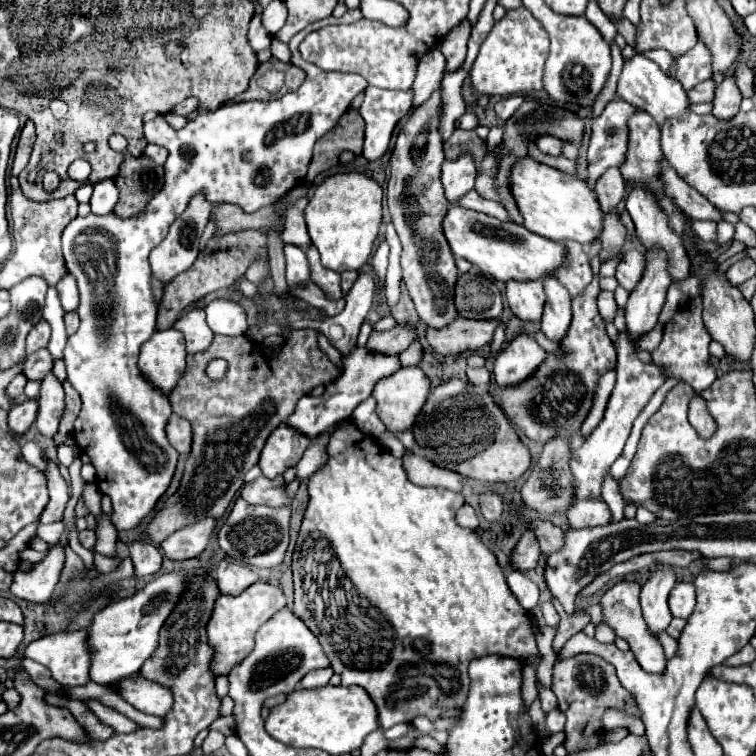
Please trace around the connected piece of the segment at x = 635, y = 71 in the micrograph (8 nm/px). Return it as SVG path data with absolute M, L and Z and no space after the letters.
M634 54L632 60L624 62L624 70L618 80L618 96L640 110L646 110L660 124L666 118L682 118L684 114L690 112L690 106L692 106L682 84L674 78L668 78L656 62L644 58L640 54Z

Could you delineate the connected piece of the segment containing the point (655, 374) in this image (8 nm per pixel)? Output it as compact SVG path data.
M618 310L614 324L620 330L620 338L618 338L618 346L616 346L616 350L618 350L618 364L616 364L618 380L616 380L616 386L614 386L614 392L610 396L610 402L608 402L608 408L606 408L606 414L604 414L602 422L586 438L586 442L580 446L580 450L572 452L570 468L572 468L572 474L574 474L576 500L600 496L602 476L612 466L612 462L622 454L622 448L624 448L626 438L628 438L630 428L632 428L632 422L636 420L640 410L646 406L650 396L666 382L666 372L662 370L662 366L642 364L636 358L636 354L630 346L630 340L626 338L626 328L624 328L624 322L622 322L622 310Z

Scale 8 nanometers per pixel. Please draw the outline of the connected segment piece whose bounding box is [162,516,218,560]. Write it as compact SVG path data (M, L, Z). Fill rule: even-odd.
M212 516L200 518L198 522L188 524L188 526L180 528L178 532L170 534L162 542L162 550L170 560L194 558L206 548L206 544L208 544L210 536L214 534L216 526L218 526L216 518L212 518Z

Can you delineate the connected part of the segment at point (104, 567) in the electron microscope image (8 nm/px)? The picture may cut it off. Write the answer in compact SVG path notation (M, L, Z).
M94 552L94 564L96 564L96 568L100 570L100 572L104 572L104 574L108 574L108 572L114 572L118 566L120 566L120 558L108 558L108 556L102 556L102 554L98 554L98 552Z

